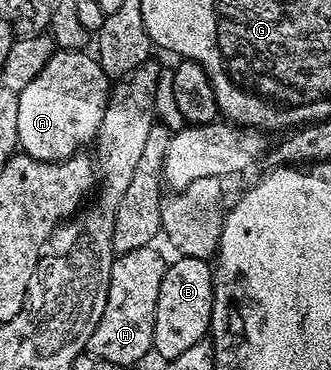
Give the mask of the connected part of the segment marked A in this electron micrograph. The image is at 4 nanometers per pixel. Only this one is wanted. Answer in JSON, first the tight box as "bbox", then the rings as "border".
{"bbox":[17,51,111,163],"border":[[[65,51],[53,53],[45,68],[33,82],[19,92],[17,106],[17,136],[20,151],[34,160],[59,163],[76,155],[85,144],[90,145],[97,137],[104,118],[105,106],[111,94],[111,78],[104,72],[98,59],[88,51]]]}

